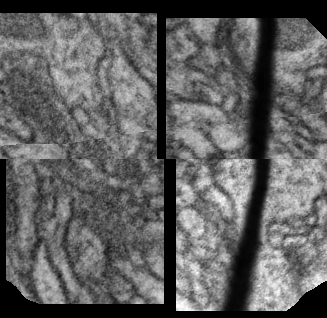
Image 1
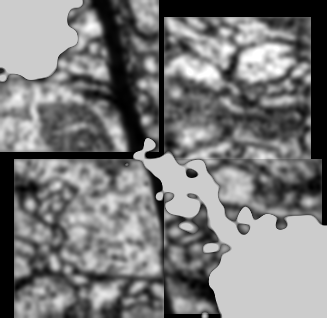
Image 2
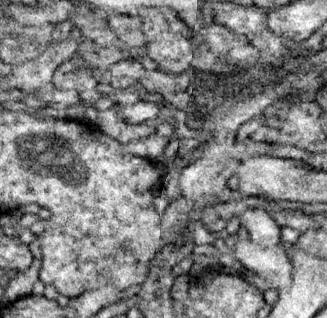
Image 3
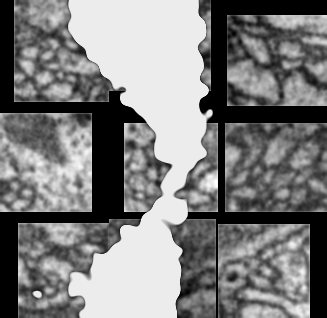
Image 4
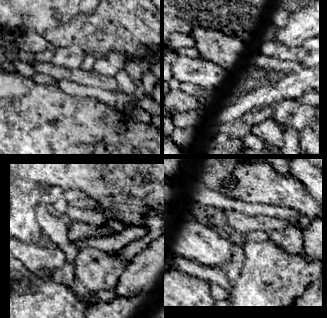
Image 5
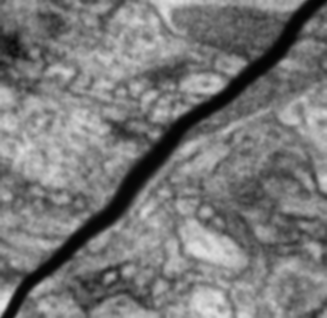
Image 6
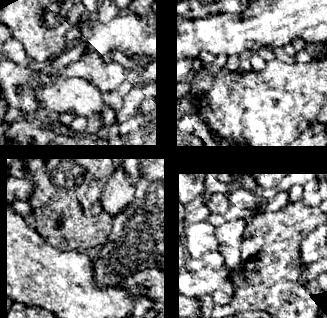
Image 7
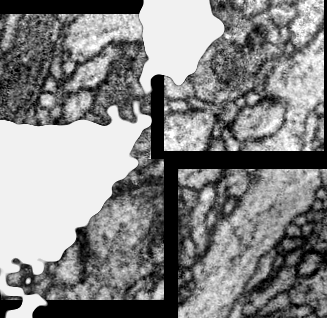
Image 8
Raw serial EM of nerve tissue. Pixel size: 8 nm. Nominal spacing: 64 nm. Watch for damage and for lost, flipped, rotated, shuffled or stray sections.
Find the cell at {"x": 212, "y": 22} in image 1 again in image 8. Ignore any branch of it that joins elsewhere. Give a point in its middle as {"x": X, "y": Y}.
{"x": 265, "y": 119}

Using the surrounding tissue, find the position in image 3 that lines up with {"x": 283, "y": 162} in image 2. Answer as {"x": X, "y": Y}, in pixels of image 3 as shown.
{"x": 309, "y": 145}

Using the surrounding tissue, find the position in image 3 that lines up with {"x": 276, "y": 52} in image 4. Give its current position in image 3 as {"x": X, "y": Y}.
{"x": 278, "y": 222}

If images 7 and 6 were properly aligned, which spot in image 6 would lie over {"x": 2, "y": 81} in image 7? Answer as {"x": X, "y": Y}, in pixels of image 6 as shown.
{"x": 268, "y": 290}

